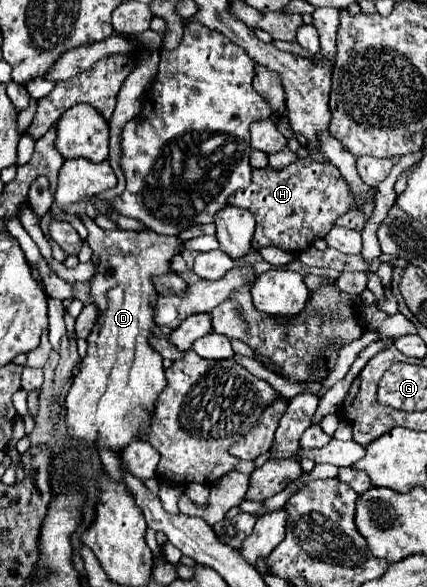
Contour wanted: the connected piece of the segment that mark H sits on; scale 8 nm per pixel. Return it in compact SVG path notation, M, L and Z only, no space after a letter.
M311 157L297 159L281 171L273 171L269 167L253 169L251 185L233 193L233 197L229 197L229 205L249 209L255 215L257 227L251 241L255 249L275 245L289 253L299 253L307 249L315 237L325 237L337 217L357 207L339 169L329 163L317 163Z

